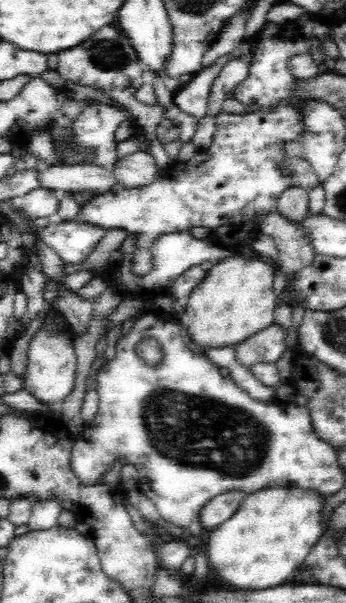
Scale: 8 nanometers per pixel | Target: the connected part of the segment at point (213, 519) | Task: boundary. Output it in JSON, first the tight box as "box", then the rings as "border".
{"box":[200,490,247,531],"border":[[[234,490],[222,492],[220,495],[211,498],[201,511],[200,523],[202,523],[202,529],[212,531],[221,523],[228,521],[236,513],[236,509],[247,497],[246,495],[247,493],[244,491]]]}

